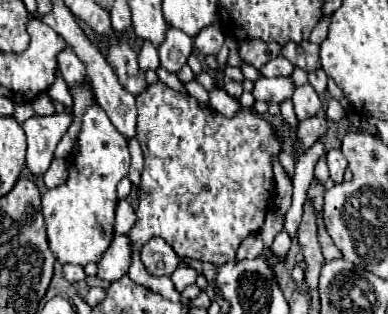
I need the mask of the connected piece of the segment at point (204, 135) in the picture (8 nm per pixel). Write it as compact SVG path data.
M159 81L137 95L137 139L145 155L145 169L139 185L137 223L129 237L135 243L161 237L179 257L211 263L233 261L239 243L261 229L265 215L271 209L275 187L271 159L281 151L281 143L277 141L271 123L243 109L233 119L227 119L219 113L201 109L193 97L183 97Z

